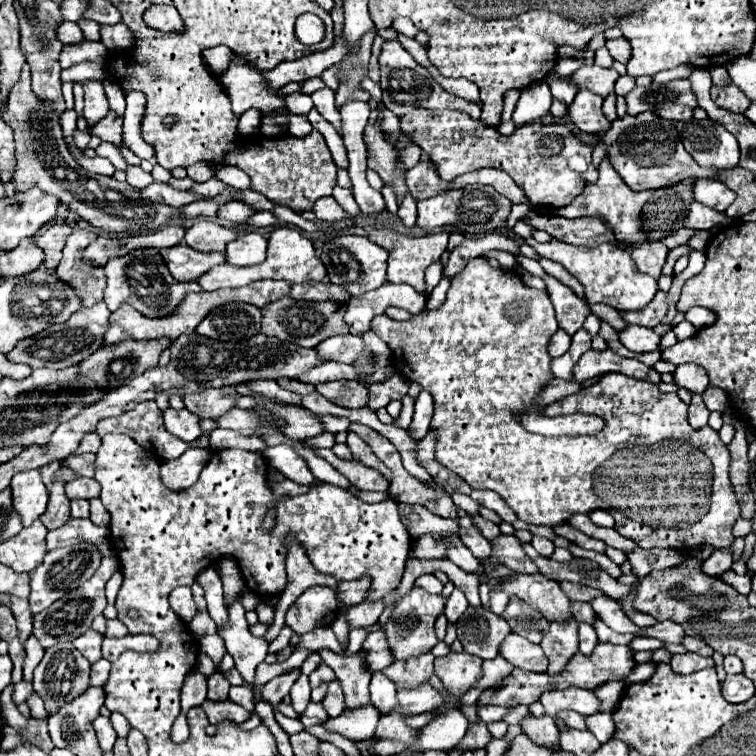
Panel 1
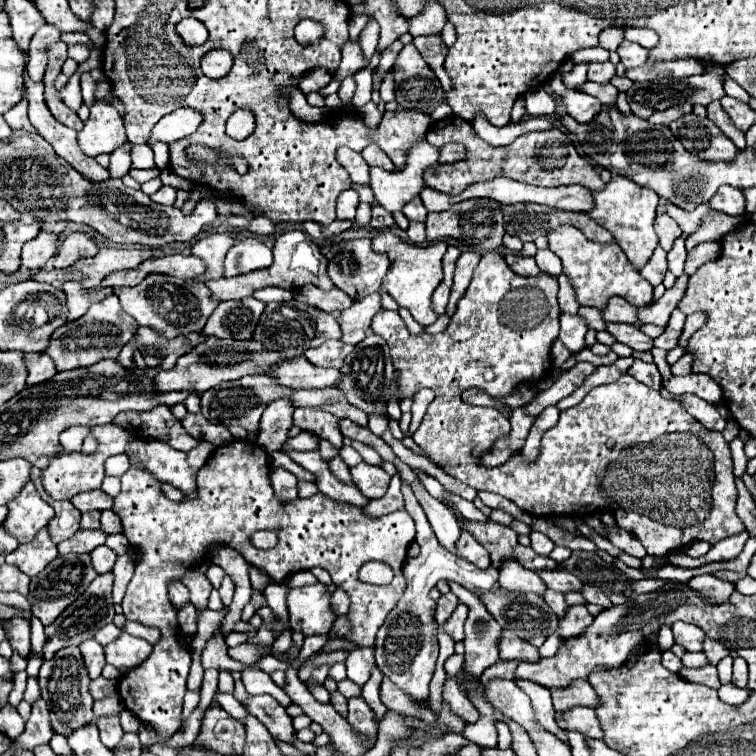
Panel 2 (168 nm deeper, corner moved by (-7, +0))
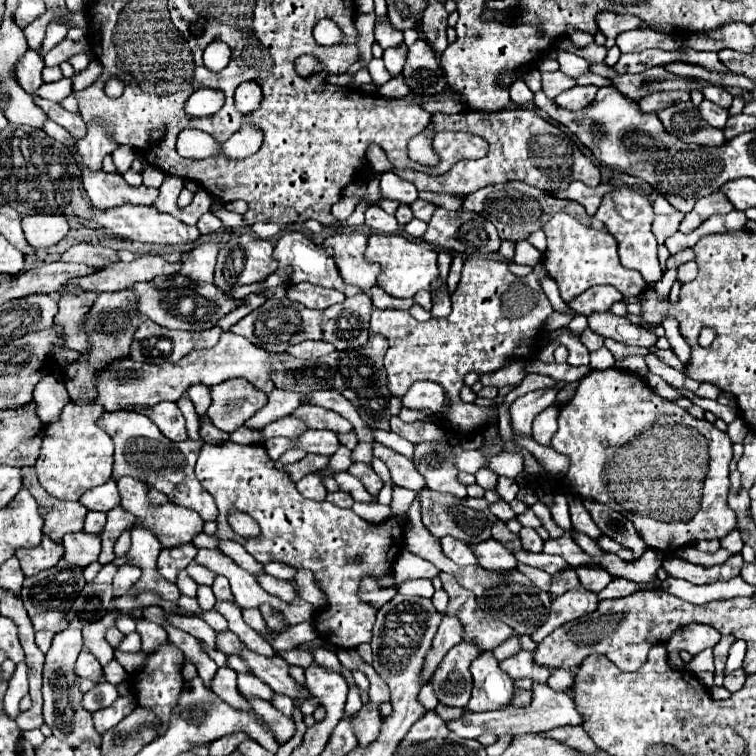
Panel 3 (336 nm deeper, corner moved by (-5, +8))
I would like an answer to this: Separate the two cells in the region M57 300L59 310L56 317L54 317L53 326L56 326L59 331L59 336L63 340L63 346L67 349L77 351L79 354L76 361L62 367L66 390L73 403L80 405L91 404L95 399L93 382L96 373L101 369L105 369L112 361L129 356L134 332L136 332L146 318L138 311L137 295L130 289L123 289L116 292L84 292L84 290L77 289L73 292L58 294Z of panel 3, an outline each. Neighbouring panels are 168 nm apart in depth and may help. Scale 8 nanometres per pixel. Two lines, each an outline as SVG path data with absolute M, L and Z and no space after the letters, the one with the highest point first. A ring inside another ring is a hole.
M75 290L58 294L59 310L53 320L53 326L59 331L63 346L77 353L87 352L87 337L82 332L81 322L85 317L99 292Z
M130 289L116 292L99 292L95 303L81 322L82 332L87 337L87 352L78 353L76 361L62 367L63 379L69 398L80 405L91 404L95 399L93 382L96 373L112 361L129 356L134 332L146 318L137 309L137 295Z

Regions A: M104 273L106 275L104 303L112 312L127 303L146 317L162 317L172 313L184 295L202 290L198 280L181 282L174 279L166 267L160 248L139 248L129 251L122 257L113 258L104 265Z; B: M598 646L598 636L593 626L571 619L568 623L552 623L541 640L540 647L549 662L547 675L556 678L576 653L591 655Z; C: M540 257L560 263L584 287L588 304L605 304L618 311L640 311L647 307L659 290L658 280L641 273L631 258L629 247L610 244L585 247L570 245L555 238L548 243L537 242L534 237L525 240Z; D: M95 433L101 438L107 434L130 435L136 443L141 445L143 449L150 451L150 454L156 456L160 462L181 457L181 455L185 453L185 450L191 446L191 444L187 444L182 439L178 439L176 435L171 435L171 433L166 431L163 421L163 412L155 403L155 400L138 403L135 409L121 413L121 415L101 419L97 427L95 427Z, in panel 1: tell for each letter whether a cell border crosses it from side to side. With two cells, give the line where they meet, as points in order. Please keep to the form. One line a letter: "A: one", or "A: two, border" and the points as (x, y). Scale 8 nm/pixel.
A: one
B: two, border (580, 624), (577, 627), (580, 651)
C: one
D: one

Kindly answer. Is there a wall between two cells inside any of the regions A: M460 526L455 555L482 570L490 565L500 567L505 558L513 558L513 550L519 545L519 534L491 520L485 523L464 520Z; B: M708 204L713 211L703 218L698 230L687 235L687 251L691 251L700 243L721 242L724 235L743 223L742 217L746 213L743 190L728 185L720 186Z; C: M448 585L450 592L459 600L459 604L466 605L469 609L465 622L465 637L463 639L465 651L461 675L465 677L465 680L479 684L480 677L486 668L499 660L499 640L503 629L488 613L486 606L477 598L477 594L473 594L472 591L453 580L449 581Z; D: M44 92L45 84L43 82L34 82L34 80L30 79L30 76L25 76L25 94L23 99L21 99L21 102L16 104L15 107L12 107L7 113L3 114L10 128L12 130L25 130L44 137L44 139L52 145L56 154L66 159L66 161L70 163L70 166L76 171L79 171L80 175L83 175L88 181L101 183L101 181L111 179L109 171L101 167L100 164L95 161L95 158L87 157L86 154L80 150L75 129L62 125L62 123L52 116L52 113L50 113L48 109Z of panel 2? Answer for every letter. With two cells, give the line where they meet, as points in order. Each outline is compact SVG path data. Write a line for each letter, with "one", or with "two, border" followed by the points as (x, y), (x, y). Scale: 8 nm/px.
A: two, border (461, 530), (466, 530), (487, 551), (491, 564)
B: two, border (713, 210), (720, 210), (727, 214), (739, 215), (741, 217)
C: one
D: two, border (24, 97), (27, 103), (27, 117), (37, 133)

